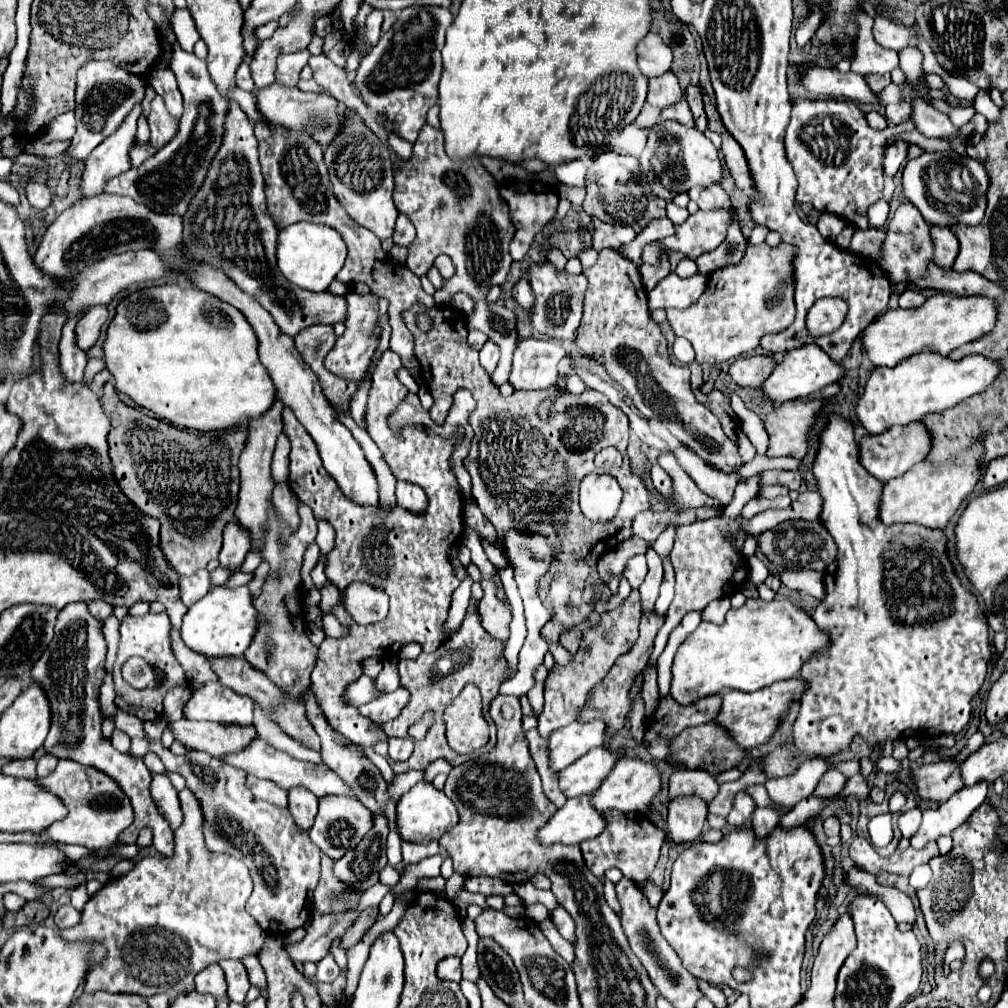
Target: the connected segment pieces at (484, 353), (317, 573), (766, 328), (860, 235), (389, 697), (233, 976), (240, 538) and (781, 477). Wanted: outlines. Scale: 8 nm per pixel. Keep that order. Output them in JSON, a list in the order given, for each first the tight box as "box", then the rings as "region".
[{"box":[479,341,499,375],"region":[[[485,341],[483,349],[479,351],[479,359],[481,359],[481,365],[485,367],[485,371],[491,375],[493,369],[497,367],[497,361],[499,361],[499,349],[497,345],[493,345],[493,341]]]},{"box":[310,556,328,589],"region":[[[321,556],[317,565],[310,573],[312,580],[318,589],[321,589],[321,587],[323,587],[323,585],[325,585],[325,583],[328,581],[328,579],[325,576],[324,569],[325,569],[325,561],[324,557]]]},{"box":[667,243,797,365],"region":[[[747,243],[745,257],[737,265],[727,265],[725,269],[717,269],[717,273],[709,275],[707,289],[699,297],[697,305],[691,305],[687,309],[667,309],[667,317],[675,335],[691,341],[697,363],[713,365],[737,359],[743,353],[757,349],[763,335],[783,331],[793,323],[795,251],[797,249],[785,243],[777,247],[769,247],[767,243]]]},{"box":[849,229,885,259],"region":[[[857,229],[857,231],[853,233],[851,243],[849,243],[849,251],[851,251],[851,253],[859,253],[859,255],[863,255],[863,257],[873,257],[873,259],[877,259],[883,239],[885,239],[883,229],[867,229],[867,231]]]},{"box":[359,687,410,723],"region":[[[399,687],[393,693],[387,693],[387,695],[379,697],[377,701],[371,701],[369,705],[361,705],[359,711],[365,713],[375,723],[387,723],[387,721],[393,721],[395,717],[399,717],[399,713],[405,709],[409,700],[410,694],[407,689]]]},{"box":[219,961,251,1003],"region":[[[219,961],[221,969],[225,971],[225,979],[227,979],[227,995],[231,1001],[243,1003],[245,993],[251,987],[245,965],[241,961]]]},{"box":[219,519,249,569],"region":[[[237,519],[229,521],[229,525],[223,531],[223,549],[219,553],[219,561],[227,569],[235,569],[245,561],[245,555],[249,551],[249,533],[237,525]]]},{"box":[759,471,801,491],"region":[[[765,471],[760,476],[759,491],[764,485],[776,483],[785,483],[785,487],[789,489],[799,489],[801,473],[799,471],[769,471],[769,479],[767,479],[767,471]]]}]

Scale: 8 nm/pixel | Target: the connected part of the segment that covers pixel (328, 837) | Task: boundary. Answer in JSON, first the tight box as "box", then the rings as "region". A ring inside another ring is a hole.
{"box":[309,795,373,859],"region":[[[329,795],[319,801],[319,813],[315,817],[315,825],[309,831],[309,837],[325,855],[329,855],[331,859],[341,859],[347,851],[359,845],[359,841],[365,837],[369,829],[373,829],[373,813],[365,809],[365,805],[349,797]]]}

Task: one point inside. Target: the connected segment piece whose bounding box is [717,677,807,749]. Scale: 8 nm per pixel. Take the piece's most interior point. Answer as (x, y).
(751, 718)

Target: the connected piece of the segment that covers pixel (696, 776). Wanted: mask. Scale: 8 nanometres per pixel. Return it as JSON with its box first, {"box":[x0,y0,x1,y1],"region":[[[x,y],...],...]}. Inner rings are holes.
{"box":[669,769,719,801],"region":[[[703,769],[693,771],[673,771],[669,779],[669,799],[675,799],[679,795],[699,795],[703,801],[713,801],[719,793],[719,783]]]}

